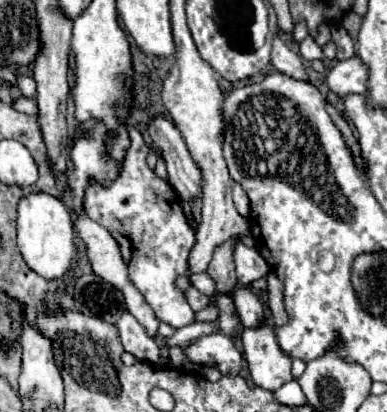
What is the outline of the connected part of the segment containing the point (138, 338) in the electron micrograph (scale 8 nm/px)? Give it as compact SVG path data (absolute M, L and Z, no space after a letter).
M126 312L116 322L116 328L120 332L120 342L124 352L130 352L140 362L156 364L160 360L158 344L150 336L146 336L146 330L138 324L138 320L130 312Z

